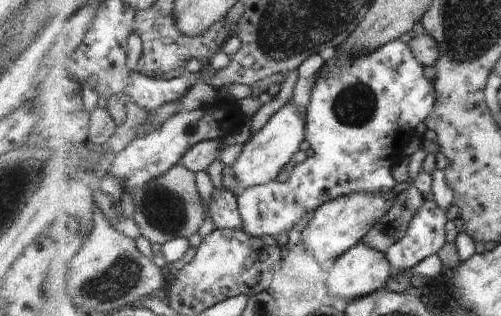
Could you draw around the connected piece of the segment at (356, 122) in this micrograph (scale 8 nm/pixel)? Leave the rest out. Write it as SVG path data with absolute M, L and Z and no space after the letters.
M394 40L366 56L337 52L326 62L313 93L306 128L315 155L293 169L288 183L274 180L239 194L244 230L251 236L268 235L277 240L282 234L289 235L308 212L316 213L331 200L358 192L394 192L398 188L394 166L409 157L408 146L419 136L418 124L425 123L436 108L436 86L404 40Z

